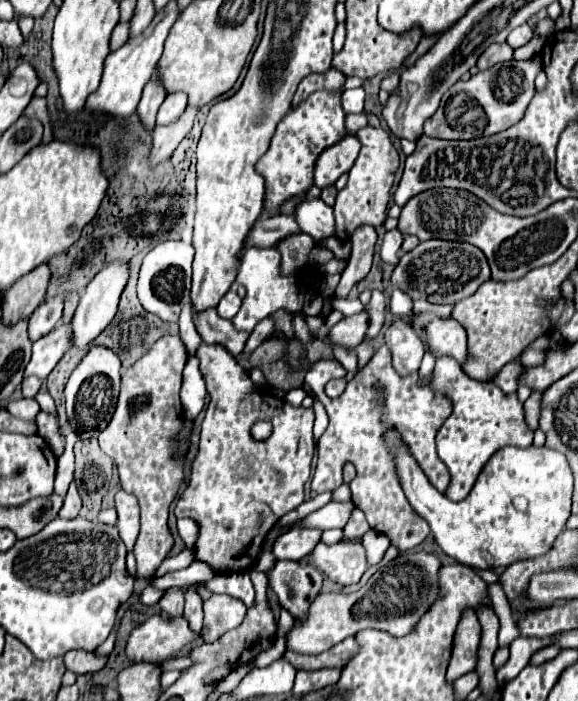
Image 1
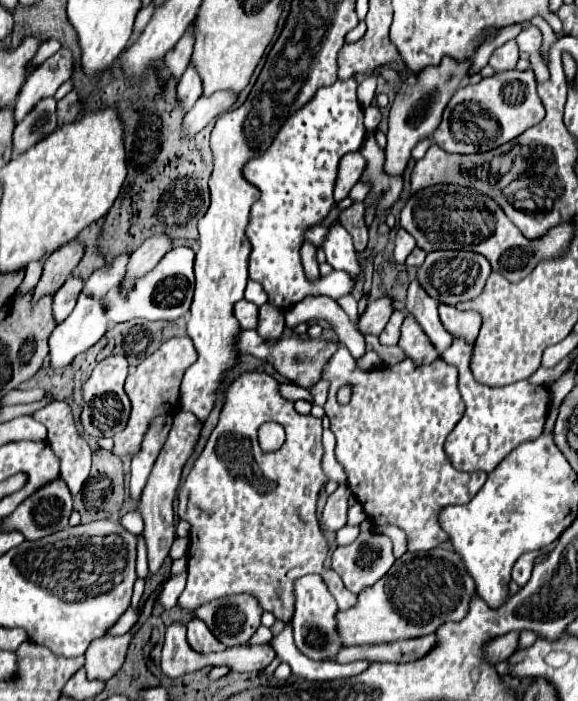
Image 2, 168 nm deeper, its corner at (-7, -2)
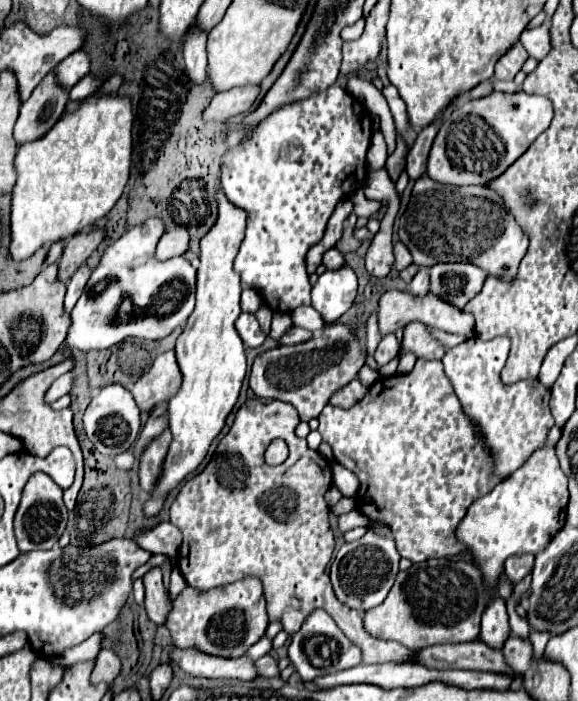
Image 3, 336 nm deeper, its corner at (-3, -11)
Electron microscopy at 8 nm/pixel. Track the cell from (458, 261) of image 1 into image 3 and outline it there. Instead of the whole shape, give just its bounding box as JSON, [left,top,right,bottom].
[429,263,487,307]

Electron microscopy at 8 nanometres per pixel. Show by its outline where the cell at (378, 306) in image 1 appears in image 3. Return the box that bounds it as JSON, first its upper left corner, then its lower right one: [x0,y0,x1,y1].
[375,333,399,365]

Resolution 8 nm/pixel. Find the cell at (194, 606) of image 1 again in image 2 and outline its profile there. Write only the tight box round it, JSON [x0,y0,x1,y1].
[187,618,227,654]

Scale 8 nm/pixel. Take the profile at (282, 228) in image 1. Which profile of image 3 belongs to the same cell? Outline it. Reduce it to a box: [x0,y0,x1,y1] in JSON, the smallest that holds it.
[323,249,345,269]

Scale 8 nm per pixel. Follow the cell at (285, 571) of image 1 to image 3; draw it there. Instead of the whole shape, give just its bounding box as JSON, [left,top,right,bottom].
[289,611,361,681]

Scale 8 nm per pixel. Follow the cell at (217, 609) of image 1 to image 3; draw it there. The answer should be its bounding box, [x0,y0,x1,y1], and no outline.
[167,579,267,659]

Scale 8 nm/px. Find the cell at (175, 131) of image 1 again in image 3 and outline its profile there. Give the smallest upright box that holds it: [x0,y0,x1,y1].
[203,85,259,121]

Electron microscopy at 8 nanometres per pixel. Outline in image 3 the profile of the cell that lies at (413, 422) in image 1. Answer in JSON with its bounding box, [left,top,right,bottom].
[319,359,501,563]

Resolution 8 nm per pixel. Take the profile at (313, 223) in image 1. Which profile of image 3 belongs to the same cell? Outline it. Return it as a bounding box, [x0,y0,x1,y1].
[311,263,357,323]

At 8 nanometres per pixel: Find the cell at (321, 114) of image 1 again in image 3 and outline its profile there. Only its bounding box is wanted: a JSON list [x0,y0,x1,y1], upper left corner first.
[221,85,371,313]

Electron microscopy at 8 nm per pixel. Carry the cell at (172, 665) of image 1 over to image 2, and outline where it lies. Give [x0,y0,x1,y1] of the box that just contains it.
[248,625,273,645]

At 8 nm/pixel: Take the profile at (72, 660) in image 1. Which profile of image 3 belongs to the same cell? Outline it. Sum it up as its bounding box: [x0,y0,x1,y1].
[91,649,121,683]

